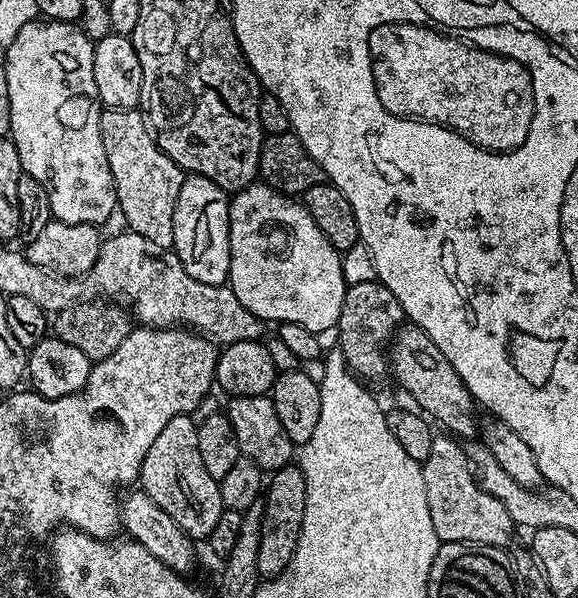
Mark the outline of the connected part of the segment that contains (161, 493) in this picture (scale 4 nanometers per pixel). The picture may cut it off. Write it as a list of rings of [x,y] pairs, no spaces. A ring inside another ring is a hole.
[[[177,415],[164,425],[160,437],[152,441],[152,449],[142,462],[140,476],[141,490],[151,499],[172,521],[178,523],[178,528],[185,531],[191,540],[205,540],[212,533],[220,513],[223,511],[222,498],[218,488],[219,480],[213,479],[204,469],[204,461],[200,458],[200,437],[198,424],[190,415]]]

